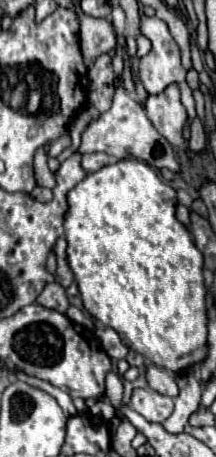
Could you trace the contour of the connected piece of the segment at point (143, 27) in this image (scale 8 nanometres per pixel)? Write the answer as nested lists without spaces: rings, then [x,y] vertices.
[[[142,17],[140,21],[140,31],[142,35],[146,35],[150,41],[152,41],[152,51],[148,55],[144,55],[140,59],[140,65],[138,65],[138,71],[140,71],[140,79],[142,79],[142,85],[144,89],[150,93],[150,95],[156,95],[160,91],[164,91],[170,83],[178,83],[180,85],[180,91],[182,91],[182,103],[190,115],[190,119],[196,117],[196,107],[194,107],[194,97],[192,97],[192,91],[190,87],[186,85],[186,71],[180,63],[180,47],[176,45],[176,41],[172,39],[170,31],[168,31],[168,25],[158,19],[158,17]]]

